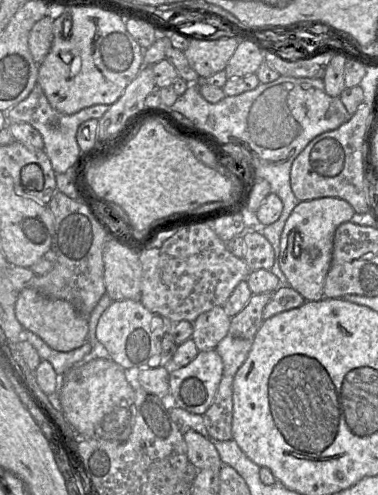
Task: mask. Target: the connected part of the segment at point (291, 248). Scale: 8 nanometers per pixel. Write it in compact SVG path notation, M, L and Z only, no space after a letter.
M324 197L299 202L288 217L280 239L280 269L288 285L305 301L324 298L323 285L332 261L335 231L341 224L351 221L354 214L347 201Z

